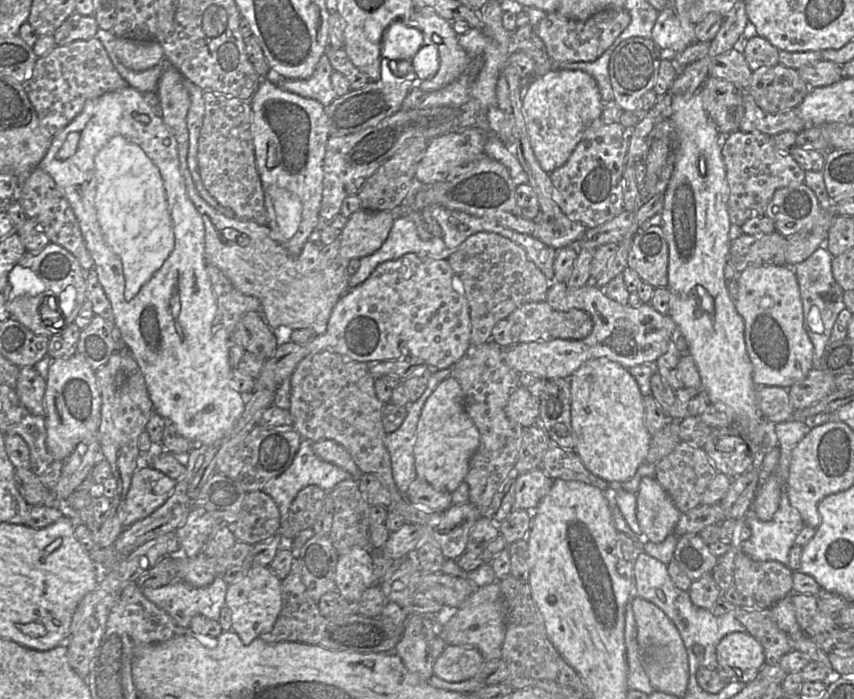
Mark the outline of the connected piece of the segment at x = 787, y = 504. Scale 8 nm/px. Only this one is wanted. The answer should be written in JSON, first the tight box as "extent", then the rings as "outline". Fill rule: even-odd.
{"extent":[740,482,806,566],"outline":[[[787,482],[781,492],[780,506],[772,520],[760,520],[751,507],[745,522],[750,526],[752,535],[741,544],[740,550],[754,560],[775,560],[788,566],[790,549],[806,523],[789,500]]]}

